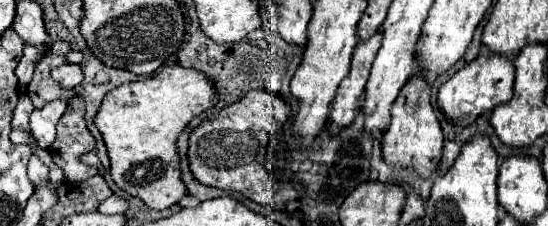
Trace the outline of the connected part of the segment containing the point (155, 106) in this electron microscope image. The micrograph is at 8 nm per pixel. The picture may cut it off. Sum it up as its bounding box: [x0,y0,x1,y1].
[95,64,219,210]

